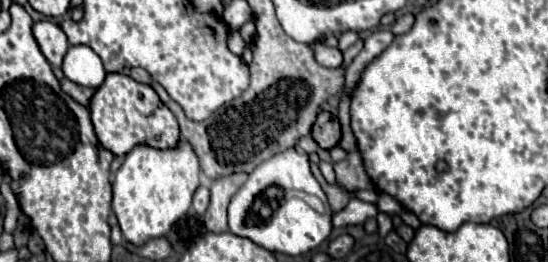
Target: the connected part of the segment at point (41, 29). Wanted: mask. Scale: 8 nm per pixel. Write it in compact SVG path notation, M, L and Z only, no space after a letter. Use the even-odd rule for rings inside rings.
M41 20L41 22L33 24L33 36L35 36L43 56L49 60L49 64L61 66L63 56L69 48L65 32L57 24L53 24L49 20Z

